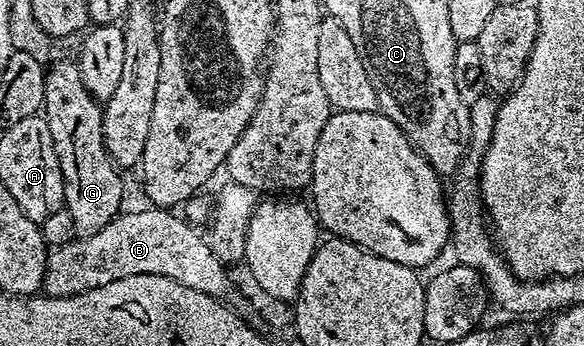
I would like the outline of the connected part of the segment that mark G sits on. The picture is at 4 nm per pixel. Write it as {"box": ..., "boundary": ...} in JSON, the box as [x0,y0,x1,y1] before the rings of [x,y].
{"box":[42,60,124,240],"boundary":[[[59,60],[46,69],[45,75],[42,111],[61,170],[63,203],[69,218],[73,218],[76,237],[80,240],[93,238],[93,234],[105,230],[124,207],[123,180],[119,177],[122,175],[108,160],[103,146],[103,108],[85,90],[78,63]]]}

